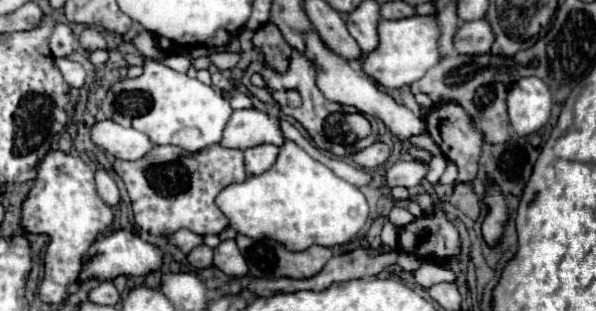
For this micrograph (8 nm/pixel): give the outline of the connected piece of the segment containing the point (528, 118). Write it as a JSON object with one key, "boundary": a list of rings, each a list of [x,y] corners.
{"boundary":[[[524,77],[508,93],[510,125],[520,137],[538,131],[550,117],[552,99],[546,83],[538,77]]]}

